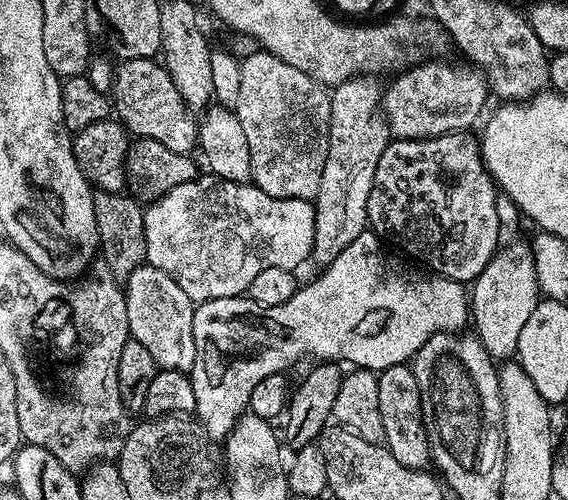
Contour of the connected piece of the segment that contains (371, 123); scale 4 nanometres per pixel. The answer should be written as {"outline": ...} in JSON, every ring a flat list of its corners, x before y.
{"outline":[[356,78,347,80,343,84,334,85,333,91,330,93,331,98,331,126,327,137,327,146,323,158,323,169,319,178,319,189,313,201,315,206,315,233,313,234,313,244,311,246,310,259,316,260,319,266,326,266,333,262,333,258,337,258,337,254,341,254,341,250,345,250,345,246,349,246,349,242,353,242,353,238,357,238,362,232,368,231,367,223,367,199,371,193,371,187,375,181,375,167,379,165,381,154,389,143,389,129,385,123,384,117,381,115,381,88,374,84,371,78]]}

